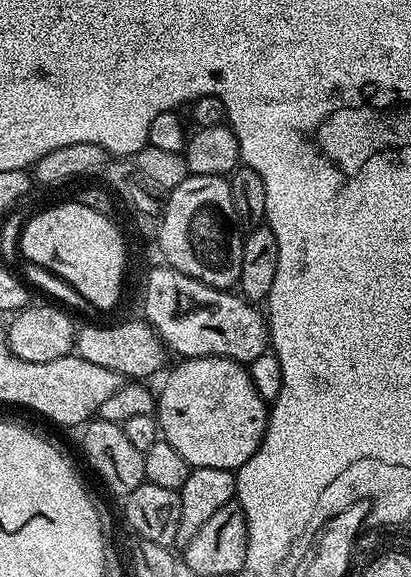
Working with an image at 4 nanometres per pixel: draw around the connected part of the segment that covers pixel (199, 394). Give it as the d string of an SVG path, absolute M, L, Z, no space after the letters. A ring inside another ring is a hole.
M194 358L181 359L180 364L164 380L164 389L158 392L158 419L162 438L192 468L231 468L238 470L258 450L268 428L269 405L254 390L254 382L250 378L247 367L241 361L230 358Z

